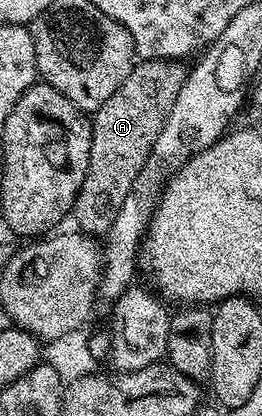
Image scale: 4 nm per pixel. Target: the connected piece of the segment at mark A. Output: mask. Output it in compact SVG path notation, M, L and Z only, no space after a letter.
M140 60L117 92L92 114L89 169L71 214L82 233L101 237L110 229L136 177L149 159L187 72L188 68L180 60Z

